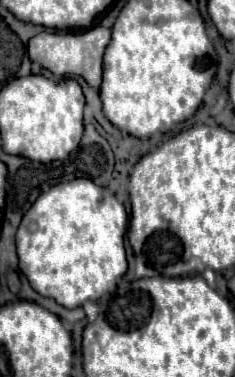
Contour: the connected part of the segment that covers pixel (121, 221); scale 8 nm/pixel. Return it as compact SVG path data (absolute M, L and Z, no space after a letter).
M76 178L72 182L58 184L48 192L44 192L42 196L38 196L38 200L22 218L22 224L16 232L20 270L38 294L54 298L64 308L72 310L88 300L96 302L106 292L114 292L118 280L124 276L128 268L124 252L126 228L128 228L126 210L108 188L96 186L92 180L86 178Z

